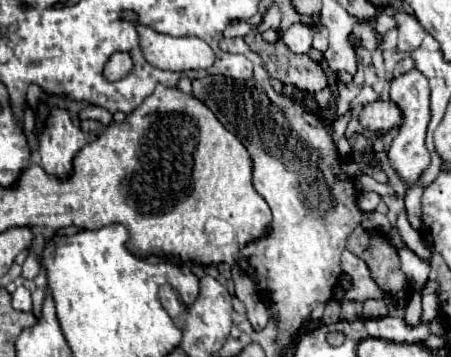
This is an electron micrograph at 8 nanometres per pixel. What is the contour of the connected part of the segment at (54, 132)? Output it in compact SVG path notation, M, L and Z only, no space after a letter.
M51 109L39 141L41 167L57 177L69 177L75 153L85 145L85 135L71 121L67 109Z

